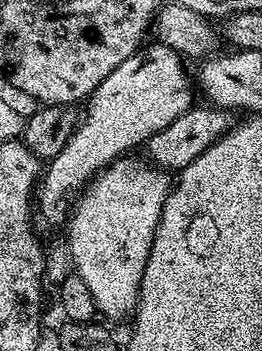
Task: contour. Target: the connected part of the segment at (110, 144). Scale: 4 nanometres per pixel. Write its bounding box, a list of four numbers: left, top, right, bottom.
[38,42,194,225]

